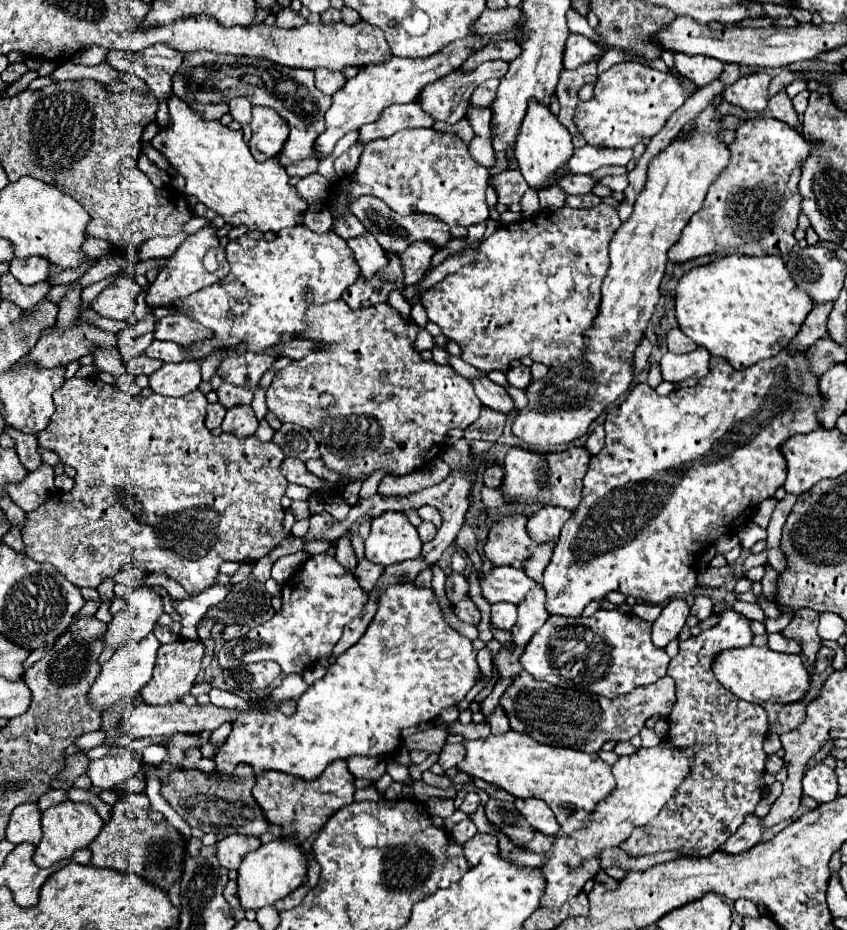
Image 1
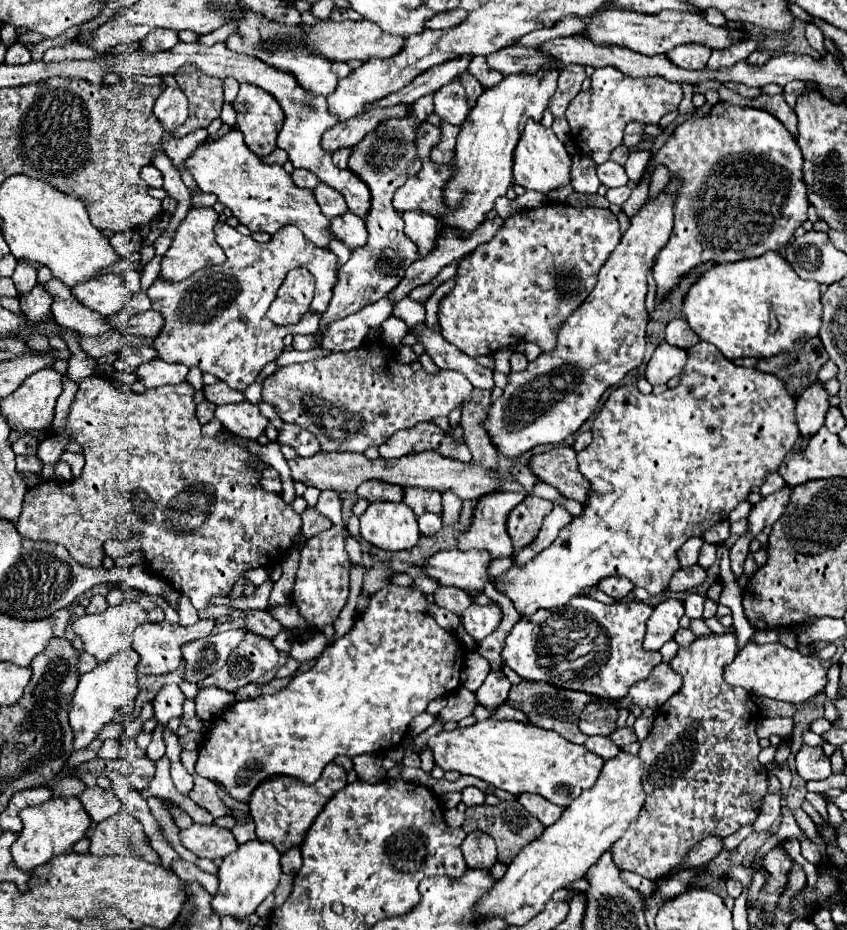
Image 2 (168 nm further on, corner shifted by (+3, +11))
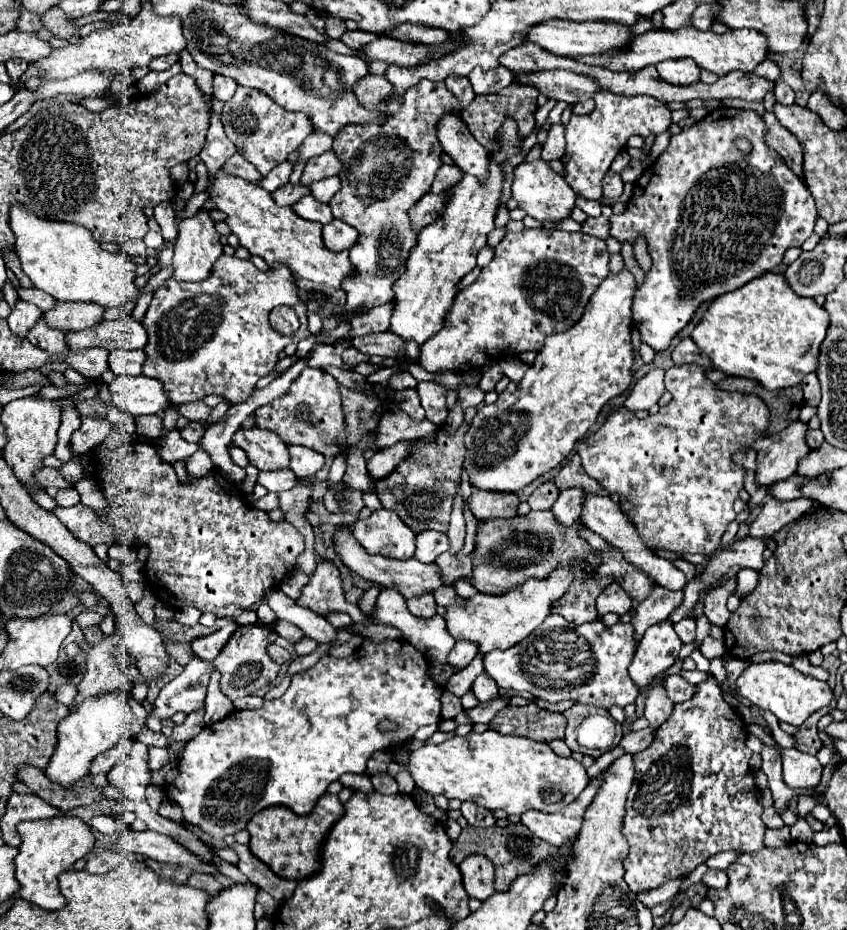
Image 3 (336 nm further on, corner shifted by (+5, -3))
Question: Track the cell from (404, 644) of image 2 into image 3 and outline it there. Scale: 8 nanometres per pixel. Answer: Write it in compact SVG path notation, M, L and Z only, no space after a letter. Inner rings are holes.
M386 640L386 642L380 642L380 644L374 644L374 642L364 642L360 646L360 652L356 650L352 656L348 658L332 658L332 656L322 656L318 660L318 664L314 664L312 668L308 668L306 672L300 672L300 674L294 674L292 676L292 684L290 688L276 700L270 700L270 702L264 702L260 708L256 710L234 710L230 712L226 718L214 722L214 724L208 724L202 728L202 732L190 740L184 748L184 754L182 758L178 760L178 776L164 786L166 790L166 796L170 802L178 804L182 808L182 816L184 816L184 822L200 828L202 832L210 834L212 838L224 838L228 834L236 834L240 830L246 828L248 820L258 814L260 810L264 808L270 808L270 806L286 806L290 808L294 814L310 814L316 800L328 790L328 786L338 780L342 774L346 772L352 772L352 774L364 774L366 772L366 762L370 758L372 752L376 750L386 750L390 744L394 742L406 742L414 736L414 732L420 728L420 726L426 726L426 724L438 724L442 718L440 718L440 696L442 696L442 688L432 682L432 678L426 674L426 668L428 668L428 660L424 658L424 654L420 650L416 650L410 642L404 642L404 640ZM380 720L392 720L396 722L400 728L392 734L380 734L378 730L378 722Z

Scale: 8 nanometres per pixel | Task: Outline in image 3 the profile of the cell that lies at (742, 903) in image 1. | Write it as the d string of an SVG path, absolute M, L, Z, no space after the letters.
M708 870L704 876L702 876L702 882L710 888L724 888L726 886L726 880L728 876L722 872L722 870Z

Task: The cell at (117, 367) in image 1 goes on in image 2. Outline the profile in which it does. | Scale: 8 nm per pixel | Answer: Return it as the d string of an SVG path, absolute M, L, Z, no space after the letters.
M52 278L50 282L46 282L46 290L52 294L54 298L54 320L66 328L76 330L82 336L102 336L110 330L116 330L102 314L86 308L82 302L76 300L76 296L70 292L70 288L66 284L62 284L60 280Z

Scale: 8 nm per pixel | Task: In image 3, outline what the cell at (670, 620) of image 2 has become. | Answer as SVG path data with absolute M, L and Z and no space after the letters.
M664 620L650 626L644 638L638 642L634 660L628 666L628 674L636 688L642 692L656 676L666 672L674 664L680 648L682 642L674 632L672 622Z

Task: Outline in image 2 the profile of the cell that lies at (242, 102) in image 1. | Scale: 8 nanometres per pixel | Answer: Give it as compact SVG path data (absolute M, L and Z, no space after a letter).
M234 78L224 80L224 102L232 104L236 100L236 96L238 96L238 88L240 88L240 84Z

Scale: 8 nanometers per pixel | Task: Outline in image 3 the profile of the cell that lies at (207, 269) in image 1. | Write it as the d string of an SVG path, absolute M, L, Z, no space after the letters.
M202 208L198 210L194 216L190 218L184 218L180 224L178 224L180 232L178 232L178 238L174 242L174 260L172 260L172 266L174 266L174 278L176 280L182 280L182 282L198 282L198 280L204 280L208 278L210 270L212 270L212 264L220 258L222 254L222 244L220 244L220 234L216 232L214 228L214 220L210 218L208 210Z

